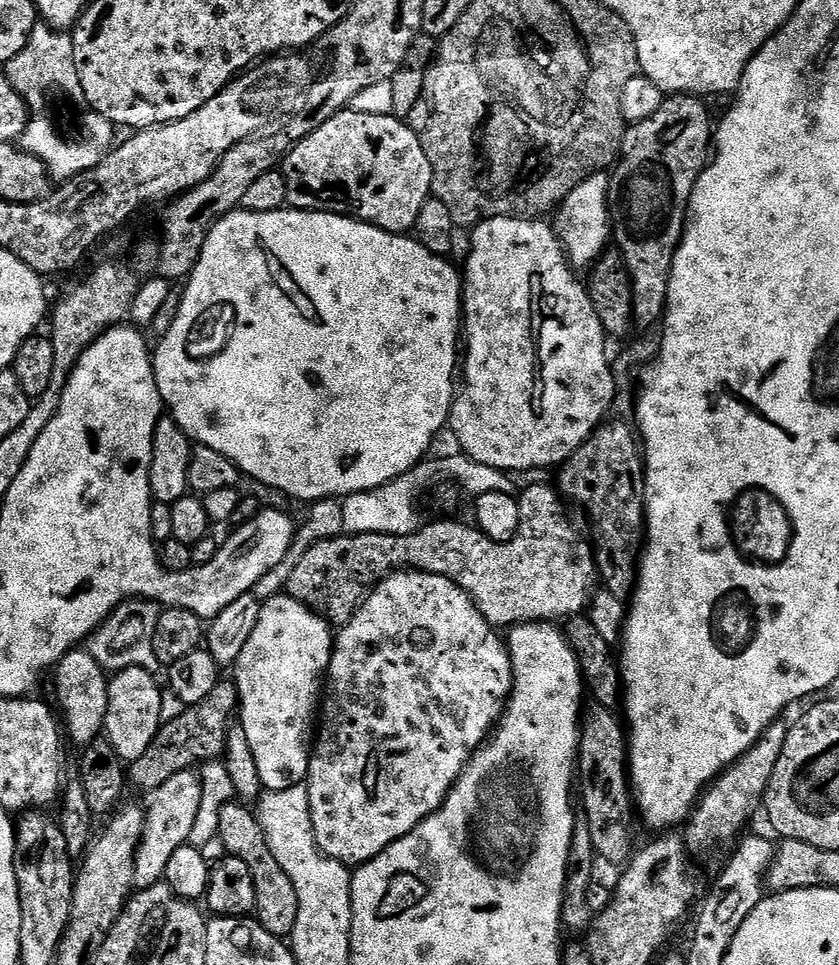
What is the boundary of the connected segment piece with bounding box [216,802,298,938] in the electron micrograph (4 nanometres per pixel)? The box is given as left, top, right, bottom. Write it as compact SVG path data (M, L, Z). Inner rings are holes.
M244 802L222 806L218 814L216 834L225 843L227 855L241 859L250 870L254 880L254 891L257 894L254 919L270 934L281 938L291 937L294 922L298 922L298 894L294 890L294 882L290 882L286 875L286 870L278 866L278 858L270 854L266 834L258 822L255 811Z

